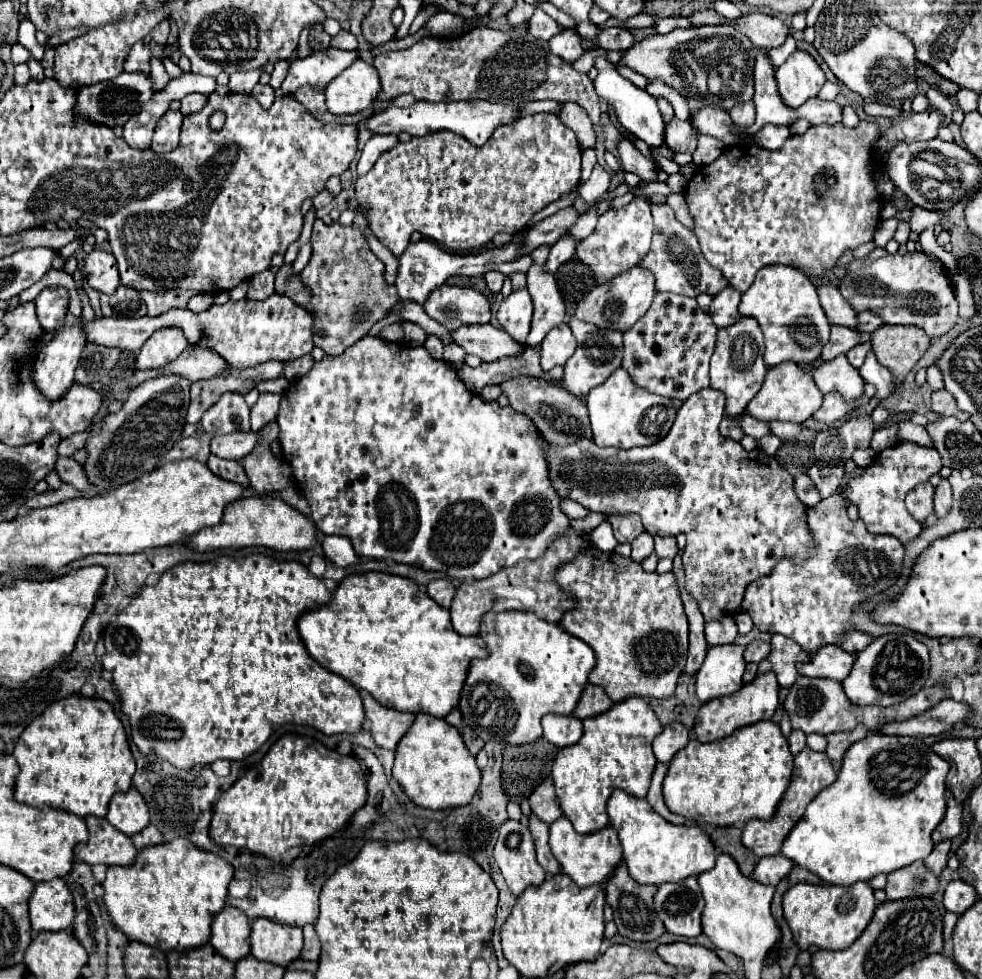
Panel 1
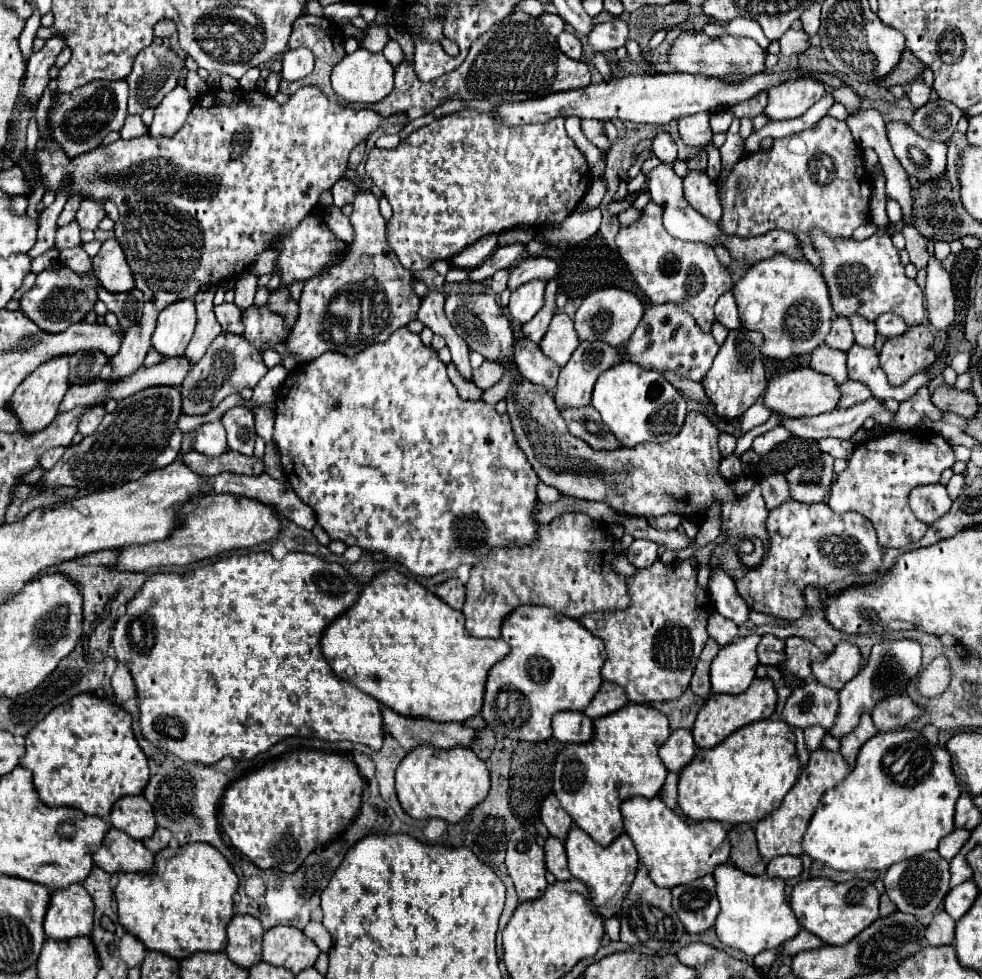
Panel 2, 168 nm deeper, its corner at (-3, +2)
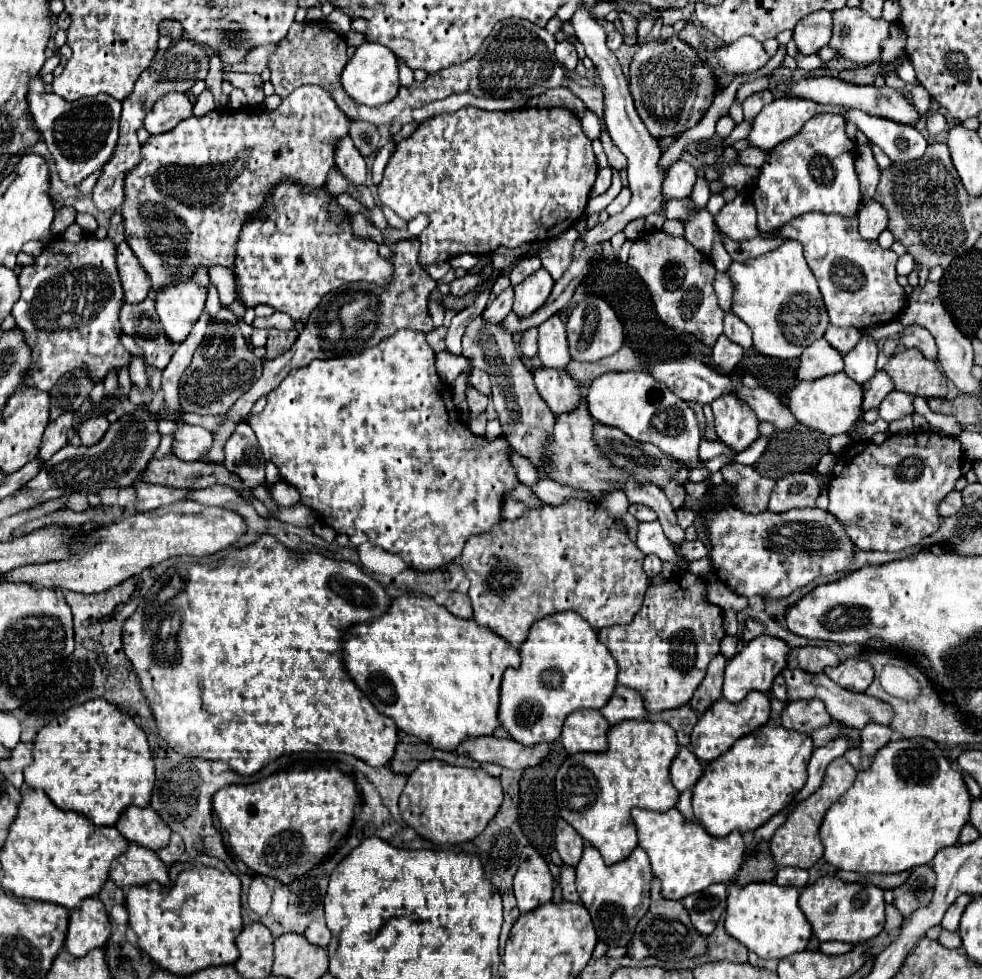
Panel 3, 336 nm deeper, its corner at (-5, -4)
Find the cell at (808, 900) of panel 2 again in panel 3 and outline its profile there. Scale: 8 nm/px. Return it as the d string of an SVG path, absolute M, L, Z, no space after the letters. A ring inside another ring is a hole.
M823 875L813 885L807 885L801 891L799 907L821 943L843 941L851 945L863 945L877 937L885 925L883 889L875 887L873 883L845 883L837 875Z

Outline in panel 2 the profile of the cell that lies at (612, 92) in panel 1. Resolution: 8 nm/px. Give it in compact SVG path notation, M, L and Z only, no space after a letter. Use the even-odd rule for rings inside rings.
M661 131L657 133L653 139L651 139L651 147L653 147L653 153L667 165L673 165L673 161L677 159L677 147L671 139L669 133Z

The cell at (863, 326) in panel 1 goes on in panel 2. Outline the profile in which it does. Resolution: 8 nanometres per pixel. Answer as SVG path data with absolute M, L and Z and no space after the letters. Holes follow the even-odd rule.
M883 313L881 317L875 319L875 329L883 337L895 337L895 335L901 335L907 329L907 325L905 321L901 321L901 317L893 313Z

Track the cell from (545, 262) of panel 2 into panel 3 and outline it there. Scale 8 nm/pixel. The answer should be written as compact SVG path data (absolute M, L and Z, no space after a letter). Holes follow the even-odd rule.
M513 287L505 289L501 295L495 297L493 303L489 303L489 305L485 307L485 311L483 311L483 319L485 319L487 323L497 325L497 323L501 323L501 321L507 317L511 305L513 305Z

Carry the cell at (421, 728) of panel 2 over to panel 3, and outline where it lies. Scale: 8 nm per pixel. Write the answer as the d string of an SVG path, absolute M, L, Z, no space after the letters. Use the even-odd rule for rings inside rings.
M479 737L461 743L455 753L467 755L477 763L497 763L501 767L517 771L539 765L549 755L549 751L551 751L551 743L539 743L535 747L527 747L511 739Z

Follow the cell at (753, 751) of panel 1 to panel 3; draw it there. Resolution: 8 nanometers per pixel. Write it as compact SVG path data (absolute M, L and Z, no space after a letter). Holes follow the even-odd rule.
M763 725L755 729L751 735L745 735L743 739L737 739L737 743L731 747L731 751L723 753L719 759L715 759L711 765L705 767L703 779L699 779L697 787L693 789L693 809L699 823L705 827L705 831L713 837L725 837L731 831L755 831L763 823L767 823L773 815L777 815L781 809L787 807L787 801L803 789L807 781L807 763L813 755L813 741L809 733L789 731L781 725Z

